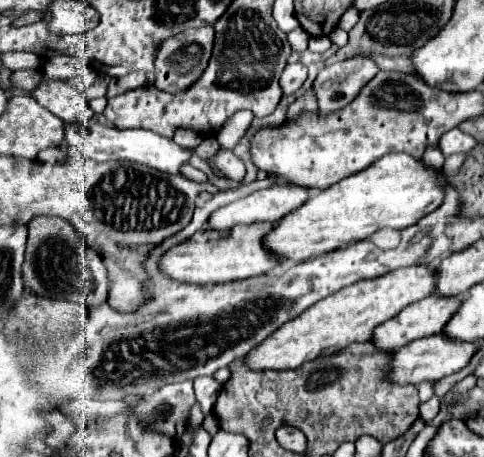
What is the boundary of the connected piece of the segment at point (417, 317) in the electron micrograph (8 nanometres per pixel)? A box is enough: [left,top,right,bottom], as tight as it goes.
[370,294,460,352]

